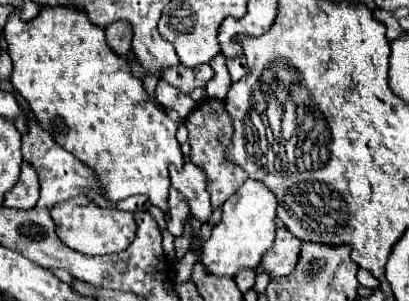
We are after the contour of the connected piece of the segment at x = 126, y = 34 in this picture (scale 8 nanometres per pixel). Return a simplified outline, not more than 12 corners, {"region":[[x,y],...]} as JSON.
{"region":[[114,22],[106,40],[116,54],[126,56],[132,46],[132,26]]}

